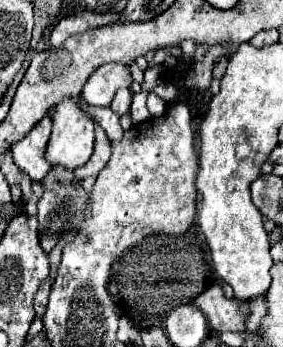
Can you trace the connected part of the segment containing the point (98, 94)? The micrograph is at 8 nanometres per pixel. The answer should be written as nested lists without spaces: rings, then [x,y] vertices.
[[[115,63],[101,65],[87,79],[81,97],[89,105],[107,107],[113,101],[115,91],[121,87],[131,87],[131,83],[133,83],[133,79],[131,79],[127,65],[115,65]]]

